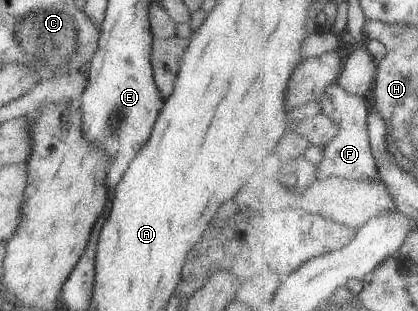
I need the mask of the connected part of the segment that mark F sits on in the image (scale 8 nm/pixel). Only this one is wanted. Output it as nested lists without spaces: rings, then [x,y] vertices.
[[[340,81],[330,84],[322,94],[319,103],[323,114],[326,114],[334,124],[338,124],[336,138],[324,147],[324,156],[317,166],[316,176],[340,177],[352,180],[380,179],[376,158],[372,154],[370,135],[368,132],[368,108],[370,101],[366,95],[354,95],[346,92]]]

